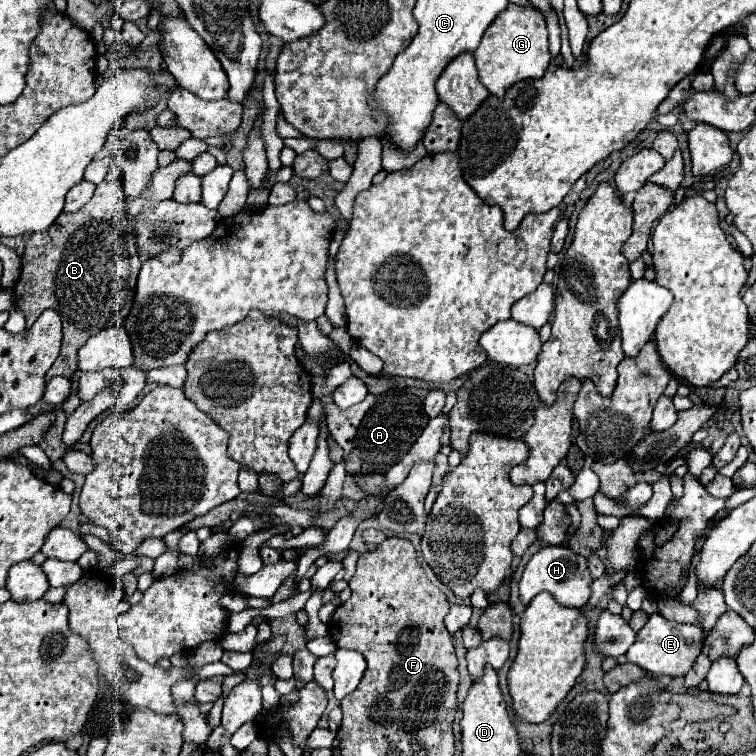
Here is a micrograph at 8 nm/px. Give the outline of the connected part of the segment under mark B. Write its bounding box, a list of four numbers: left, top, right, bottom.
[15,164,141,380]

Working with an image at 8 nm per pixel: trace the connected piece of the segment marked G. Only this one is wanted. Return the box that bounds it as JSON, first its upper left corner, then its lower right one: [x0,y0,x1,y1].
[475,4,549,98]

